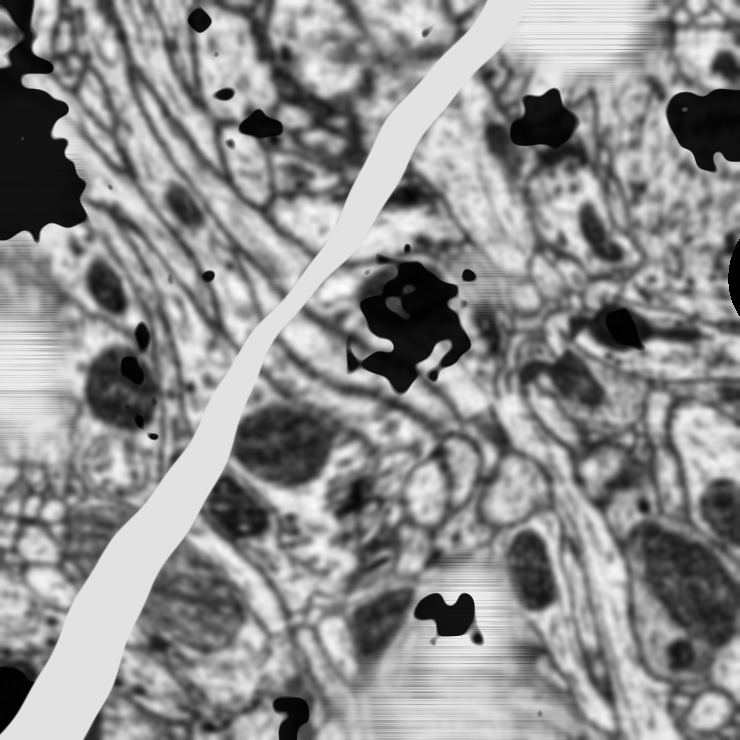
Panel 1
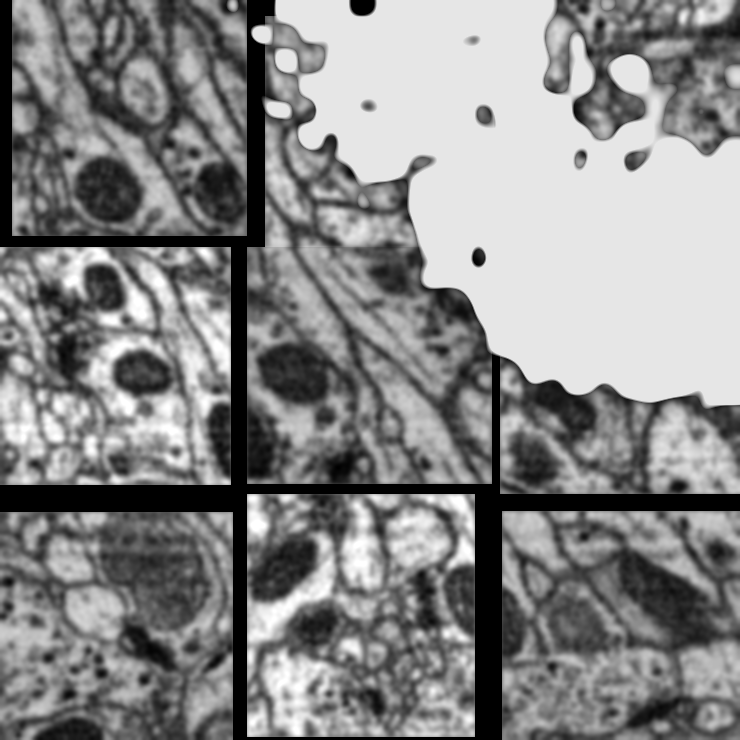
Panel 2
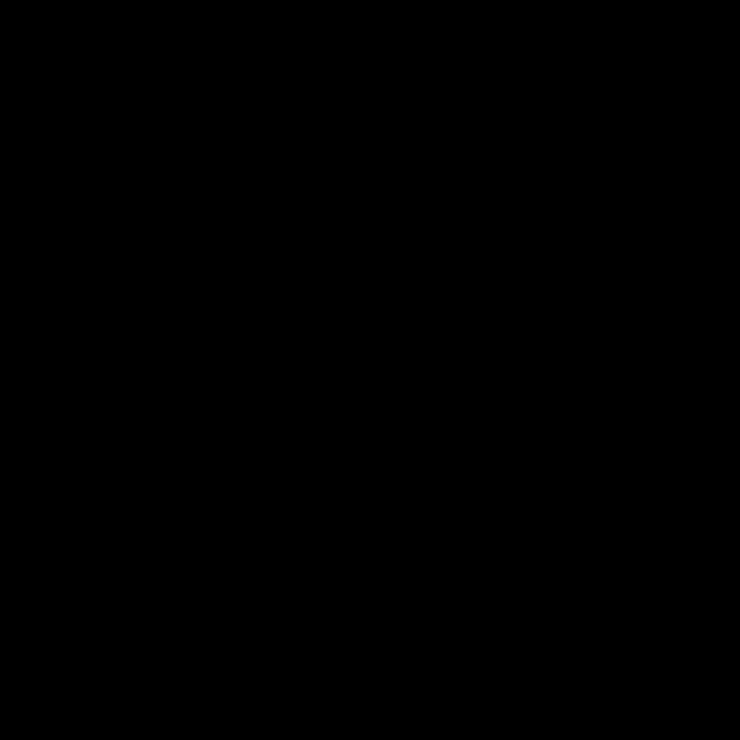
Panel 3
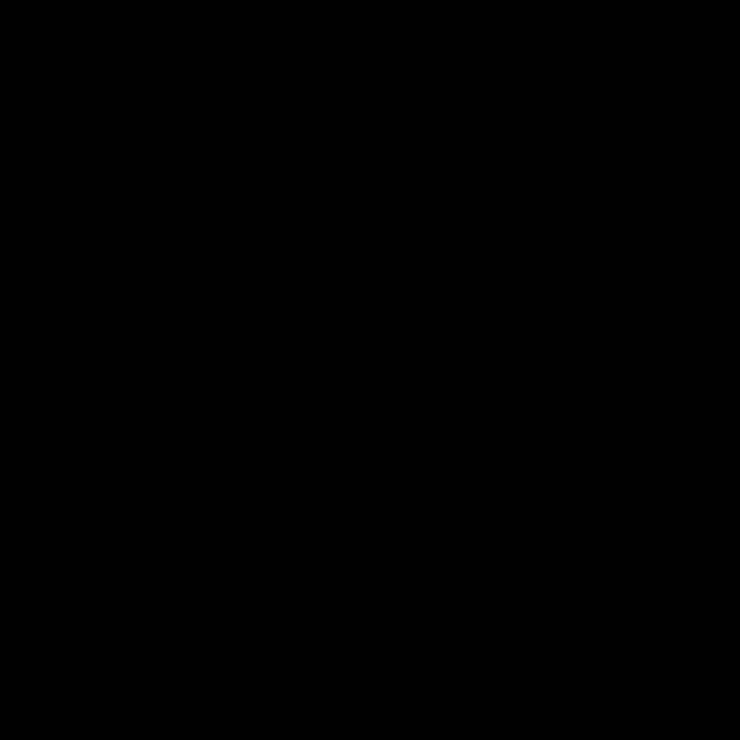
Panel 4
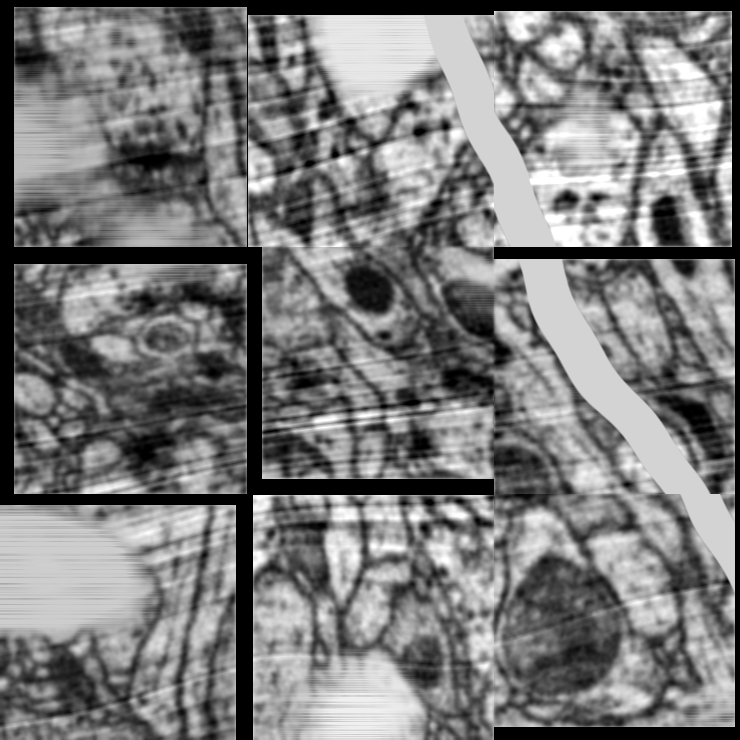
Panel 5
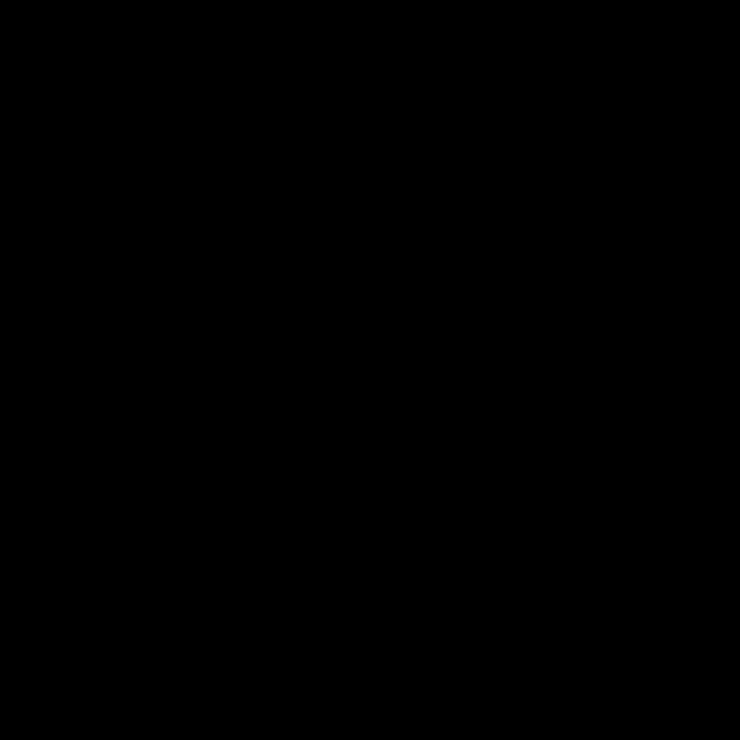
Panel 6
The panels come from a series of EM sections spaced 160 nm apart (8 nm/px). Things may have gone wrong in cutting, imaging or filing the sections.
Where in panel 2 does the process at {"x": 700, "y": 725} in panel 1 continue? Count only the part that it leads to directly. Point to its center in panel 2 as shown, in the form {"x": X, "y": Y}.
{"x": 712, "y": 716}

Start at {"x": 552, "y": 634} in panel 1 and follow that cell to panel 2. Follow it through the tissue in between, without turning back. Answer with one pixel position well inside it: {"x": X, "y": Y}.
{"x": 467, "y": 596}

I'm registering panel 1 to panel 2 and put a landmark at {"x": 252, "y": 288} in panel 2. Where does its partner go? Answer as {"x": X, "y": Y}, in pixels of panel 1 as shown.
{"x": 229, "y": 337}

